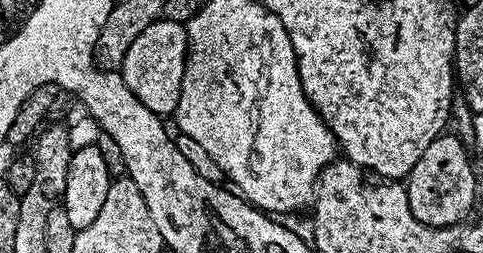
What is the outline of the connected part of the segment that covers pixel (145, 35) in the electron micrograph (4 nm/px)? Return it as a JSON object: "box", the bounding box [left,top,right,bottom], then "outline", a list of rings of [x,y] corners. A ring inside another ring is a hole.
{"box":[121,17,187,117],"outline":[[[160,17],[154,23],[150,23],[129,45],[129,53],[125,53],[125,61],[121,68],[121,74],[125,85],[149,109],[154,115],[160,117],[174,116],[177,109],[177,101],[181,97],[181,85],[183,74],[187,68],[187,29],[178,19]]]}

